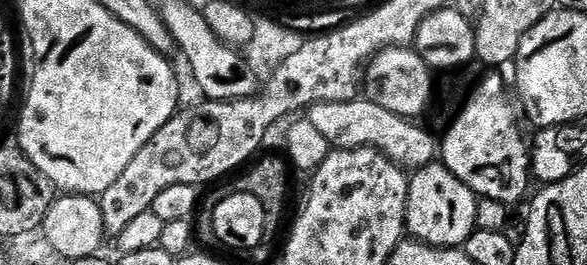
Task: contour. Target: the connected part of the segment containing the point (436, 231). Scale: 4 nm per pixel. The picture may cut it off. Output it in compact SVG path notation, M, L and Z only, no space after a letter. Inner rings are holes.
M434 162L426 168L418 168L409 176L409 193L407 194L407 210L405 211L405 227L408 235L414 241L422 244L430 244L433 248L460 249L471 238L471 234L477 231L477 201L476 192L459 182L451 170L447 170L444 164Z

